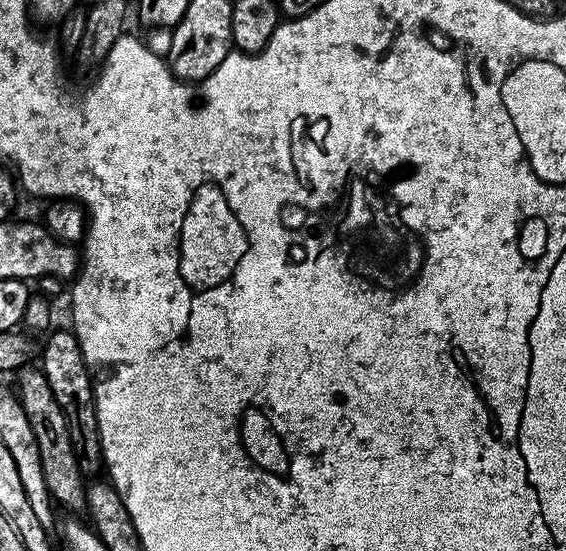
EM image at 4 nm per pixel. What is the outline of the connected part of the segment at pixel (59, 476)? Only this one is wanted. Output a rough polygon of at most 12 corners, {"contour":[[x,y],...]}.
{"contour":[[38,366],[17,377],[51,498],[87,506],[67,415]]}

